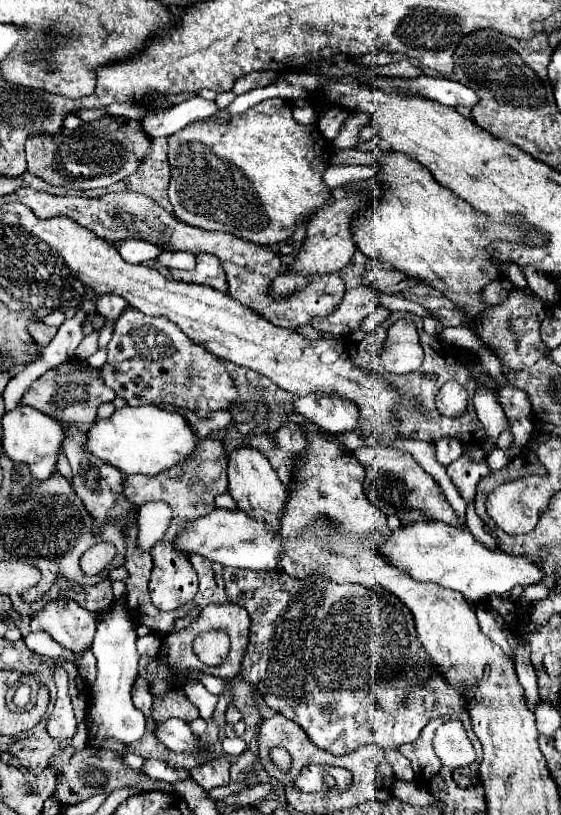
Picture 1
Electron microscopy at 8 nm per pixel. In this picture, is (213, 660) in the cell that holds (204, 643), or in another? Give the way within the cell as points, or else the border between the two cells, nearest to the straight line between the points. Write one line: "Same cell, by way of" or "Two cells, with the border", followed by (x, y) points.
Same cell, by way of (211, 651)

